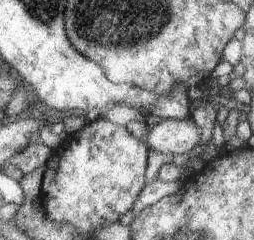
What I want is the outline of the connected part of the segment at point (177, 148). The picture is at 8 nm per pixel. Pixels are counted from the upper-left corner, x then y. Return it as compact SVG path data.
M190 117L166 119L154 125L143 139L151 148L166 154L184 154L201 144L201 128Z

